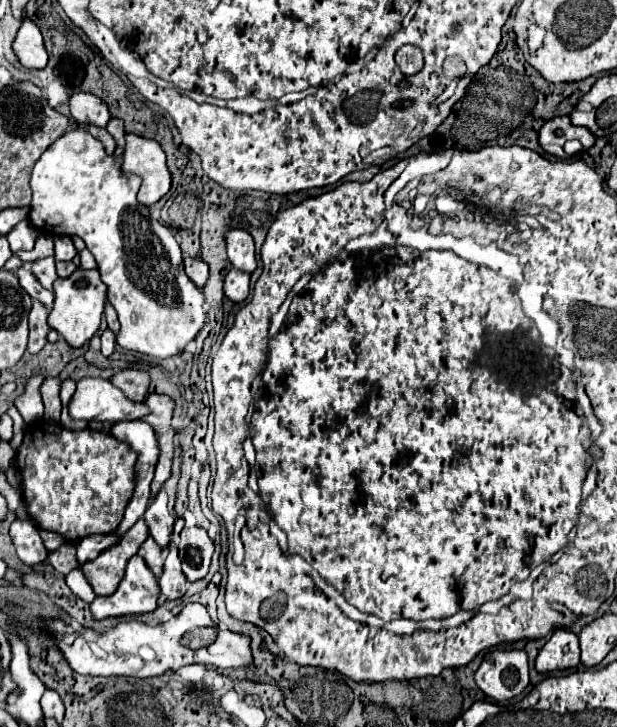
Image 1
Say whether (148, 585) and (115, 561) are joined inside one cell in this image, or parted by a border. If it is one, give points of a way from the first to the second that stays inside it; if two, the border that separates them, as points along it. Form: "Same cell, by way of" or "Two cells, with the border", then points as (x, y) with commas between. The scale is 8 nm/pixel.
Two cells, with the border (97, 596), (110, 596), (111, 593), (115, 592), (115, 589), (118, 589), (119, 581), (123, 578), (127, 563), (132, 556), (138, 553)

